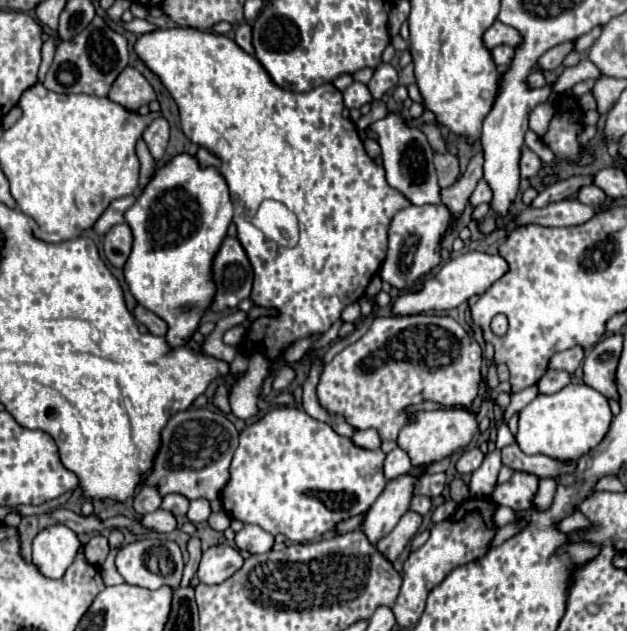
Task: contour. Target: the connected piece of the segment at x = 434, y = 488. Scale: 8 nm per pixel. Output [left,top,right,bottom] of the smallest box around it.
[413,473,445,498]

